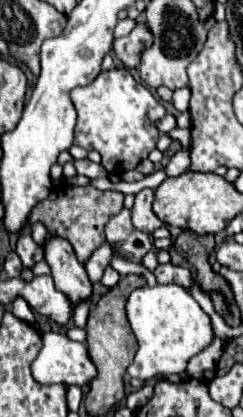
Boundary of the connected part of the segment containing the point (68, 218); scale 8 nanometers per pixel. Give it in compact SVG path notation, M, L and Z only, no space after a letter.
M61 184L55 186L43 202L39 202L31 216L29 224L33 222L43 222L49 232L55 232L57 236L65 238L71 242L77 258L81 264L87 262L87 258L105 242L105 224L113 214L117 214L123 208L123 194L117 190L101 192L93 186L71 186L71 184Z

